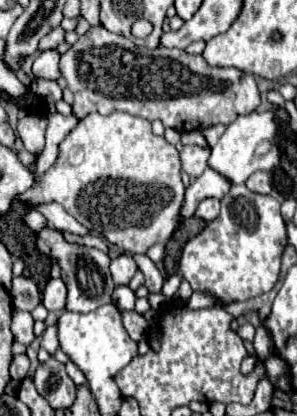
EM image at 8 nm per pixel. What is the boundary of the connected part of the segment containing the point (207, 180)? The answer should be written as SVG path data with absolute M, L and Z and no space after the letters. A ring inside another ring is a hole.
M207 168L187 190L185 190L185 206L183 206L183 218L189 218L195 214L195 208L205 198L223 198L229 188L231 180L227 180L223 174L215 172L213 168Z

